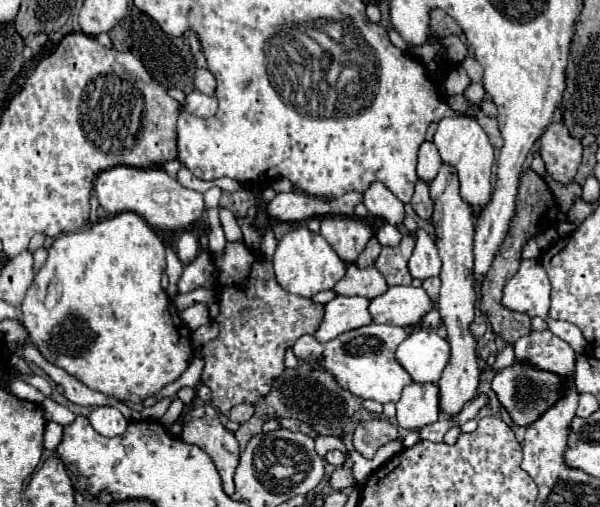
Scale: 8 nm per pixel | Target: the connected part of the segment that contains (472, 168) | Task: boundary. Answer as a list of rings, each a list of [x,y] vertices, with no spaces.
[[[445,117],[435,133],[435,145],[439,149],[441,161],[451,165],[453,169],[457,169],[459,175],[459,191],[463,201],[471,207],[473,215],[477,217],[481,213],[481,207],[487,205],[489,197],[491,197],[491,167],[495,161],[495,153],[493,147],[485,135],[485,131],[481,129],[481,125],[471,119],[471,117]]]

